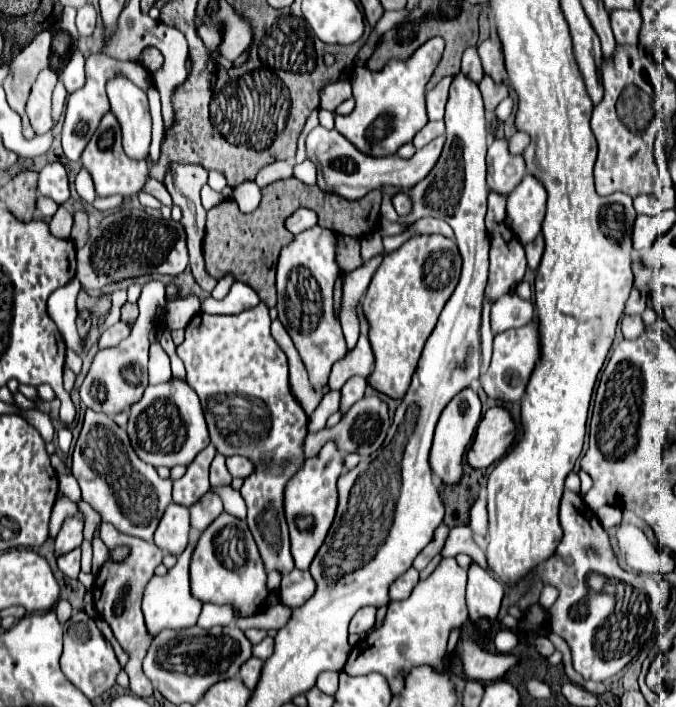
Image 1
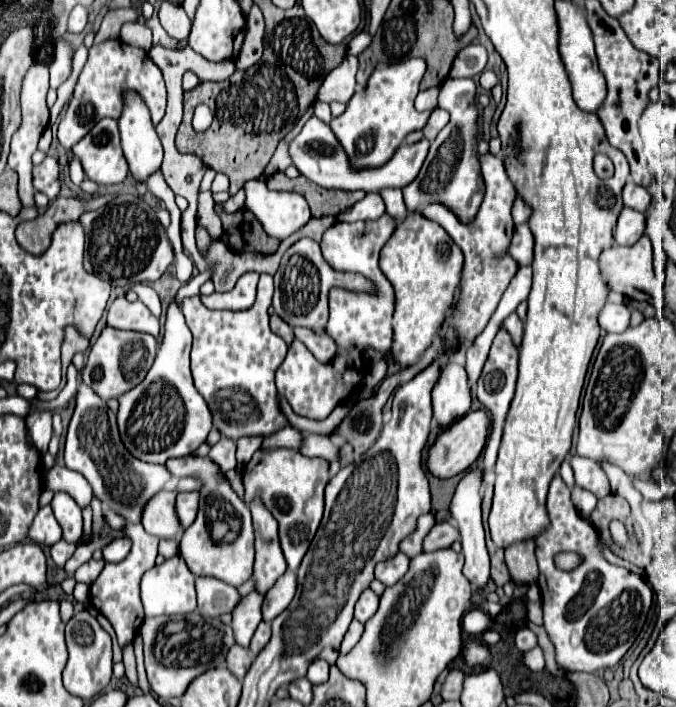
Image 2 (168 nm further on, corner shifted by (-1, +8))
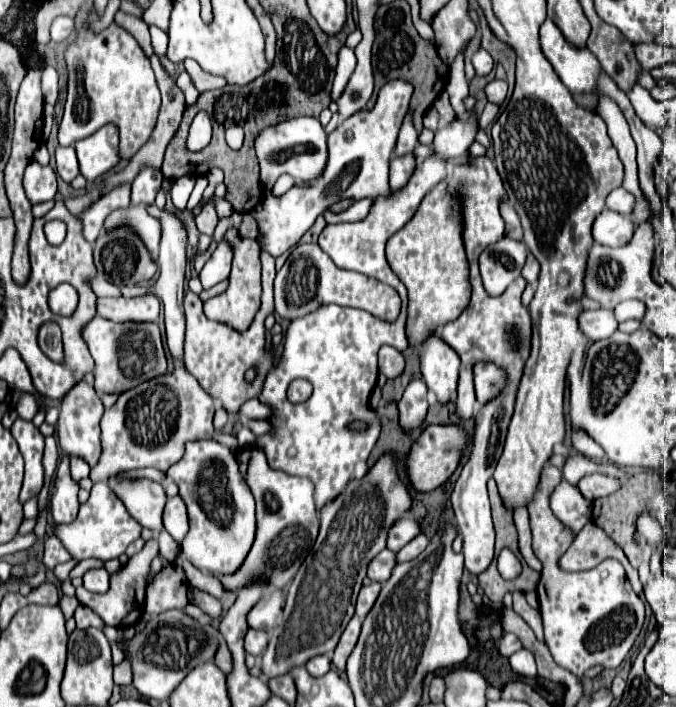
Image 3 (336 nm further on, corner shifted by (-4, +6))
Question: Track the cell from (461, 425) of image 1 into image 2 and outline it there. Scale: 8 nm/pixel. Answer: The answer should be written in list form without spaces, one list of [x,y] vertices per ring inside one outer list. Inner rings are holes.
[[[446,361],[440,367],[440,377],[432,389],[434,419],[440,427],[448,427],[452,421],[468,413],[470,401],[470,387],[464,367]]]

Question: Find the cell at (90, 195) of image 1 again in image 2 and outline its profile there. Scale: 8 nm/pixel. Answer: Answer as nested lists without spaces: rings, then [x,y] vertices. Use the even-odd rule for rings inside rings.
[[[76,157],[70,159],[70,179],[74,185],[80,185],[84,181],[84,171],[82,171],[82,165]]]

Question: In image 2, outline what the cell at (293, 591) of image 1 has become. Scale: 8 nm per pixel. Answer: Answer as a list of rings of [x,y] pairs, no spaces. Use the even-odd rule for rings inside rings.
[[[286,571],[282,579],[278,579],[278,583],[274,583],[274,587],[266,591],[264,601],[262,601],[262,619],[270,623],[274,617],[278,617],[290,605],[294,591],[296,591],[294,573]]]

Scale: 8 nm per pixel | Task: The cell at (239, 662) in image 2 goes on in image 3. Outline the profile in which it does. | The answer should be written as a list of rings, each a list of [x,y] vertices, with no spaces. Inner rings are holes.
[[[225,643],[219,645],[219,651],[217,651],[217,655],[215,655],[215,665],[217,665],[225,675],[229,673],[229,669],[231,669],[231,665],[233,665],[233,657],[231,657],[231,653],[229,653],[229,649],[227,649]]]

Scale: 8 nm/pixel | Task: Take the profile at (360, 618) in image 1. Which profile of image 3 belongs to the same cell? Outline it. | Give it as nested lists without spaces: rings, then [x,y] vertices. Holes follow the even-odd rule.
[[[371,583],[371,585],[367,585],[367,587],[361,589],[361,593],[357,597],[357,615],[359,615],[359,619],[367,617],[369,609],[375,605],[375,601],[379,597],[379,591],[381,591],[379,583]]]

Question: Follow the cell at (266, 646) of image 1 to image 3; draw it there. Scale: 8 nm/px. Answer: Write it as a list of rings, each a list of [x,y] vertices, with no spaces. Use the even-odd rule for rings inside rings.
[[[249,629],[249,631],[247,631],[247,635],[245,635],[245,651],[257,657],[257,655],[261,655],[261,653],[263,653],[263,649],[267,647],[267,641],[269,641],[267,631]]]

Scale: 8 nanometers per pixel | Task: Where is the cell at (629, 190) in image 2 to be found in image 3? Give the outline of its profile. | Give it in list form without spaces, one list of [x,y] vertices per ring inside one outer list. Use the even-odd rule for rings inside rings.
[[[621,187],[613,189],[607,197],[607,207],[611,211],[617,211],[621,215],[631,215],[633,213],[633,195]]]

